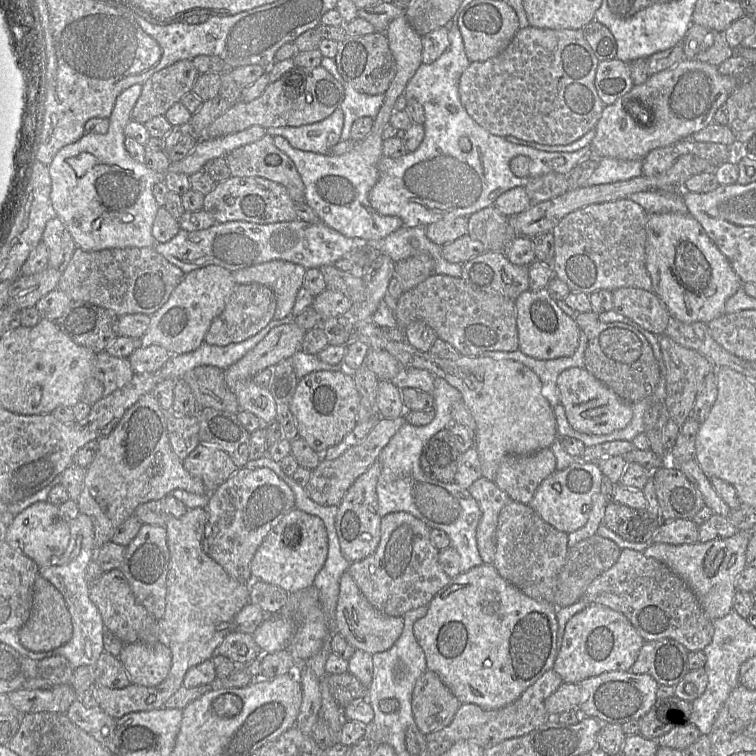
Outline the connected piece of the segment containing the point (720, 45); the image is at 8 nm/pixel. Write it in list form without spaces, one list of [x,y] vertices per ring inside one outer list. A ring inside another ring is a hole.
[[[694,23],[689,27],[682,44],[684,58],[705,62],[713,66],[720,65],[736,53],[728,45],[724,32]]]

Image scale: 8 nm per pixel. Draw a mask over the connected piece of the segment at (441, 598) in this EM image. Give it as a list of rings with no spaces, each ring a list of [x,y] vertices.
[[[483,564],[467,572],[460,573],[431,600],[428,613],[414,625],[415,637],[425,652],[427,670],[435,672],[458,698],[461,704],[476,704],[484,709],[494,710],[507,706],[518,699],[521,694],[535,683],[546,671],[553,668],[558,654],[558,619],[554,604],[537,601],[521,592],[518,588],[500,576],[492,564]]]

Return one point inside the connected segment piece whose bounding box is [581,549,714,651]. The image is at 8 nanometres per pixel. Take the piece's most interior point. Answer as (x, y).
(658, 603)

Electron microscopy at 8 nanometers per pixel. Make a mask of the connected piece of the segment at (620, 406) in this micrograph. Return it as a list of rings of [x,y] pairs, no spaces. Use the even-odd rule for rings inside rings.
[[[575,367],[562,371],[557,377],[556,385],[567,420],[580,433],[608,435],[625,428],[632,419],[632,404],[622,400],[584,368]]]

